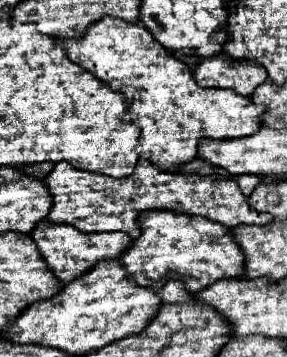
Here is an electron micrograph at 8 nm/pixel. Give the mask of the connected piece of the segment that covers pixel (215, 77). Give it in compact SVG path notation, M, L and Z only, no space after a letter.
M225 54L205 58L197 64L195 82L203 88L231 88L241 96L251 96L253 90L267 80L267 72L259 64L245 64L239 60L231 60Z

